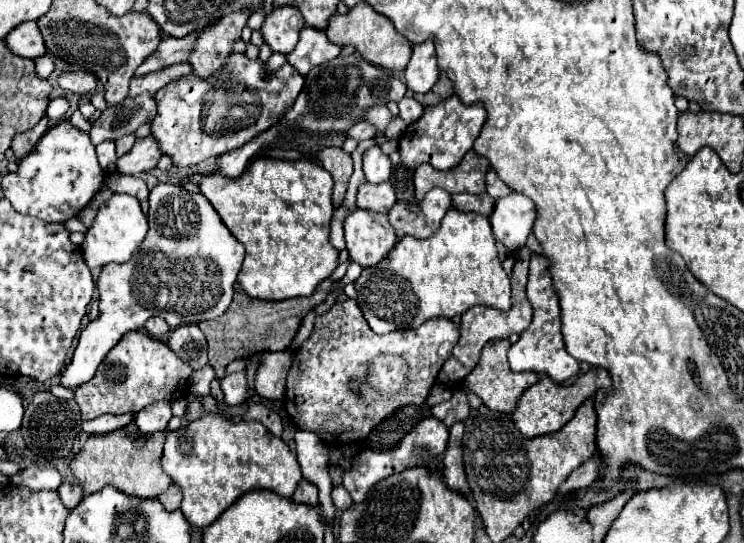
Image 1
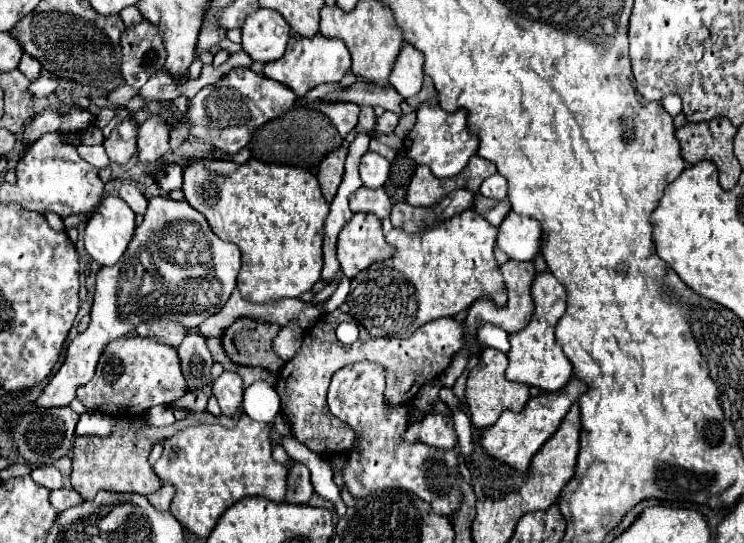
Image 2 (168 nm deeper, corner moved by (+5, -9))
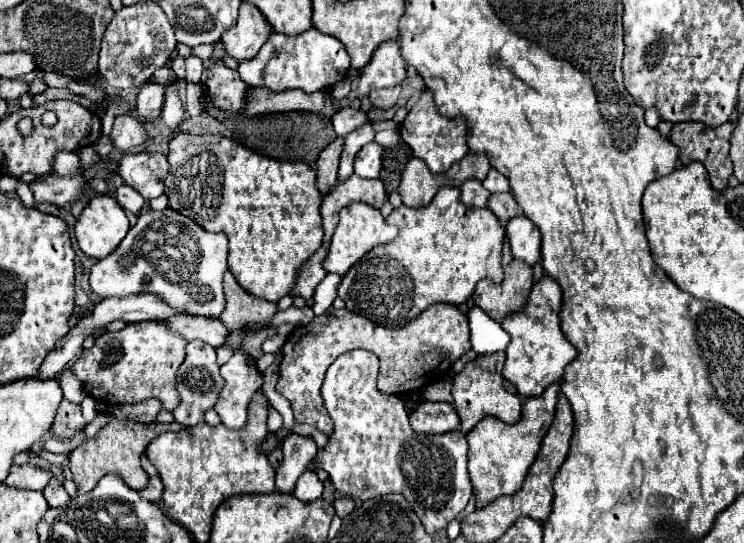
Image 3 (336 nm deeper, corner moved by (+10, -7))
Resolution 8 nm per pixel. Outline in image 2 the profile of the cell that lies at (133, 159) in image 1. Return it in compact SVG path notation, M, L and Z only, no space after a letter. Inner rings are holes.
M151 115L139 125L139 151L137 157L143 163L155 163L161 155L169 151L169 131L167 121L161 115Z

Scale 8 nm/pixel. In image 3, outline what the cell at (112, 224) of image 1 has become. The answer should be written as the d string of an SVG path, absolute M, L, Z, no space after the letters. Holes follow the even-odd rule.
M96 195L76 221L74 233L80 249L94 259L108 257L126 237L130 225L114 197Z

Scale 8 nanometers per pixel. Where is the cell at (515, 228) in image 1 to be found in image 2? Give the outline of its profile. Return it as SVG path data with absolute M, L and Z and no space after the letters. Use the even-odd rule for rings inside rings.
M509 213L497 235L497 247L515 261L533 261L543 239L541 223L533 217Z

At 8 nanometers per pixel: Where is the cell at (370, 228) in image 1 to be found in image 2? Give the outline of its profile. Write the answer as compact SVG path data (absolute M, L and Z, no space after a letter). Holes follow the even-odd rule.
M355 213L337 239L337 259L343 275L349 279L393 253L395 249L385 241L381 221L369 213Z

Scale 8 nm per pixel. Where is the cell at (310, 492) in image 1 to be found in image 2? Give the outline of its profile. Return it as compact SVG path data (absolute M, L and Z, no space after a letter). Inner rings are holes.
M293 463L293 467L289 469L289 475L287 475L287 495L285 495L287 503L297 503L297 505L309 503L309 499L313 495L309 475L311 473L303 463Z

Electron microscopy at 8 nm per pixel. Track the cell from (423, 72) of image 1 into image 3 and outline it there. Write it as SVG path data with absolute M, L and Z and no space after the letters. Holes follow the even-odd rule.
M386 41L376 49L372 61L360 71L358 97L368 95L378 88L401 85L406 79L406 63L400 55L400 47L396 41Z

